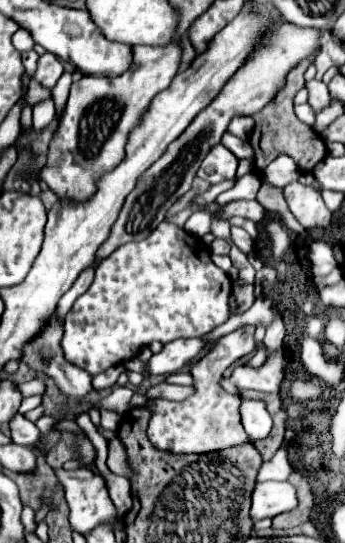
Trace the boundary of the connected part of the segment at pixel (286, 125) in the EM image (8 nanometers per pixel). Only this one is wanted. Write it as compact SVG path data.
M302 61L296 69L292 69L284 89L274 97L274 101L268 107L264 107L260 113L254 115L256 125L254 125L254 131L250 133L248 141L250 141L252 149L254 149L254 169L256 171L262 171L270 163L270 157L266 157L266 155L286 153L296 161L296 165L300 167L302 173L312 173L314 167L328 155L324 139L314 129L310 129L308 125L298 121L298 117L294 115L294 95L306 83L304 81L304 71L306 71L308 65L310 65L310 61Z

